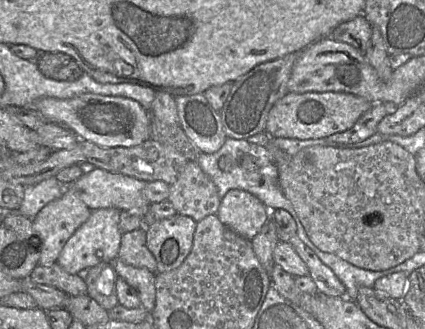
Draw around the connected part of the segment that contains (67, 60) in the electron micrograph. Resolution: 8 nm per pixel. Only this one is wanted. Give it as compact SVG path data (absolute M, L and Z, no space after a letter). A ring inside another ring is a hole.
M48 52L35 62L44 76L58 81L74 81L84 73L71 56L61 52Z

